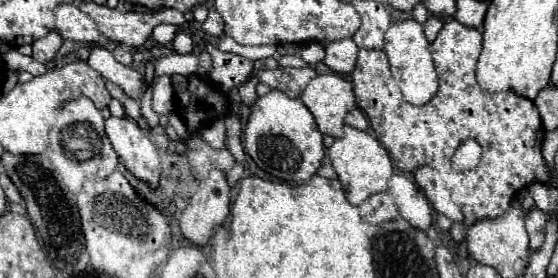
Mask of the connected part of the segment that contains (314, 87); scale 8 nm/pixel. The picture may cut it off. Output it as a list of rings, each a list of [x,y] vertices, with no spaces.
[[[322,74],[312,78],[300,98],[314,114],[320,132],[334,138],[344,134],[344,116],[356,108],[352,84],[340,74]]]

